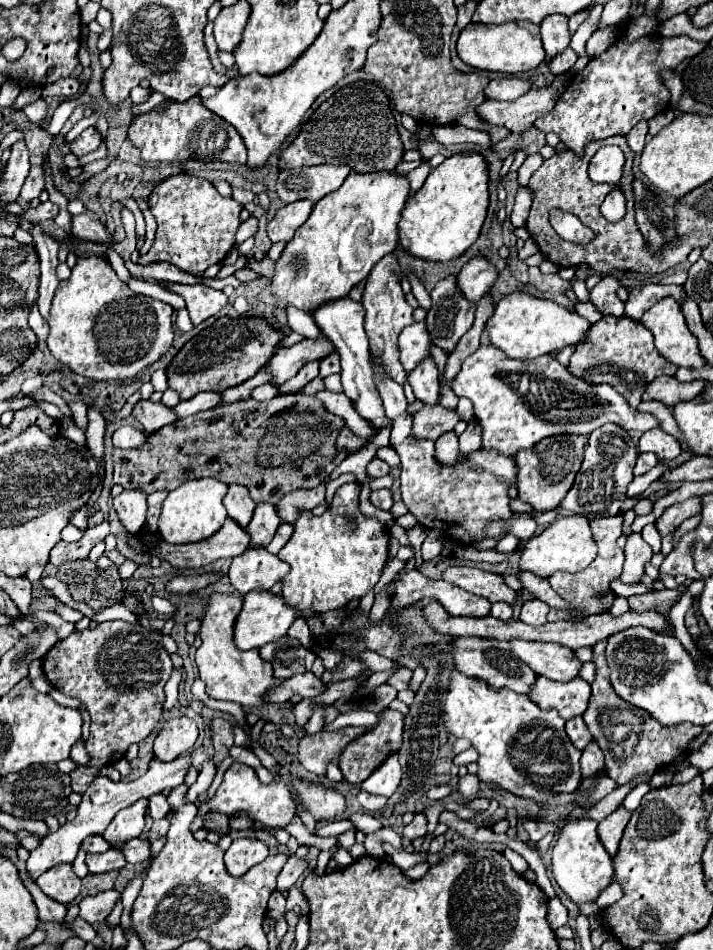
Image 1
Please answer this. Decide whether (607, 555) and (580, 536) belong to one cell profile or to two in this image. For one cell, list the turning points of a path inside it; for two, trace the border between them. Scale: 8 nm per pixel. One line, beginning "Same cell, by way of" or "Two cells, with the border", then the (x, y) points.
Two cells, with the border (548, 578), (557, 571), (567, 573), (584, 571), (595, 560), (597, 548), (591, 533), (590, 522)

